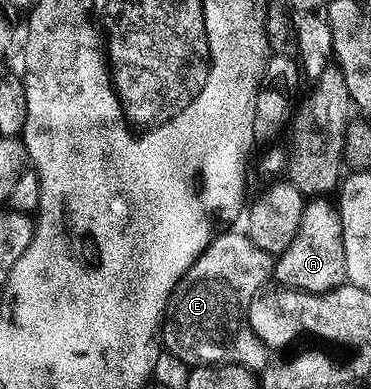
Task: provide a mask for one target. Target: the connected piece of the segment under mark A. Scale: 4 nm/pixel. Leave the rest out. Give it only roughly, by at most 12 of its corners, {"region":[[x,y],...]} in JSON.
{"region":[[303,205],[277,255],[279,287],[314,294],[346,282],[337,205]]}

